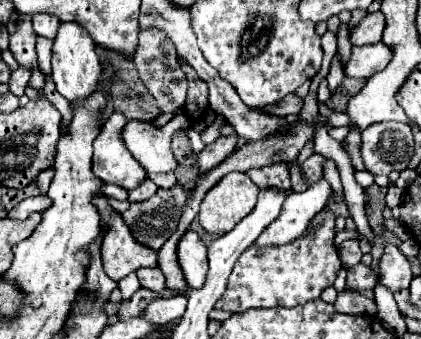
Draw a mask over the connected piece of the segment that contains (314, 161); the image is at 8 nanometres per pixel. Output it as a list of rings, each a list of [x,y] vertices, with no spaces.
[[[312,154],[312,156],[308,156],[302,164],[298,164],[298,168],[300,168],[300,178],[298,178],[298,180],[294,178],[294,182],[292,182],[292,192],[304,192],[304,188],[310,188],[310,184],[312,184],[314,180],[320,180],[324,160],[326,160],[326,158],[320,156],[320,154]]]

